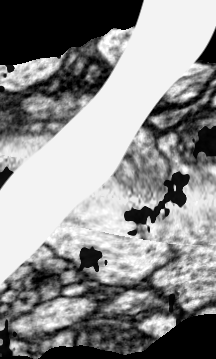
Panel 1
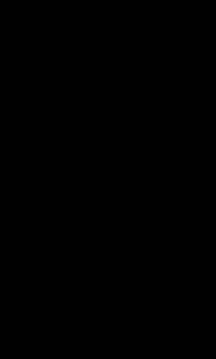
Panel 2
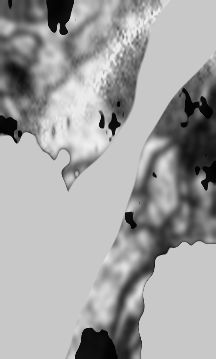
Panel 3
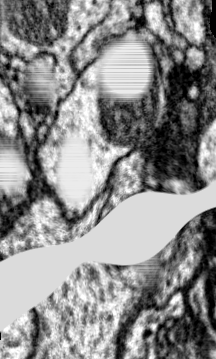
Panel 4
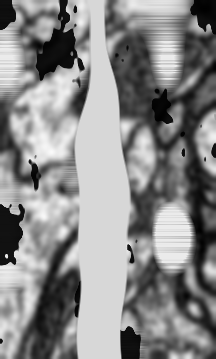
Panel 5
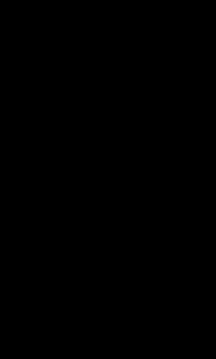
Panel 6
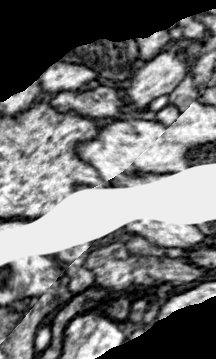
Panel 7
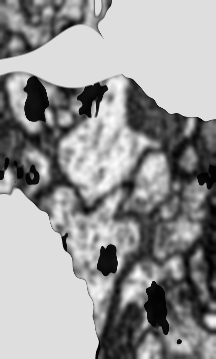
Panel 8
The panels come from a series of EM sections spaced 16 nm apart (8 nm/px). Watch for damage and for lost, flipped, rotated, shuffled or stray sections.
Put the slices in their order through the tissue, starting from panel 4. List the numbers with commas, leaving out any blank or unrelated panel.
4, 3, 1, 8, 7, 5

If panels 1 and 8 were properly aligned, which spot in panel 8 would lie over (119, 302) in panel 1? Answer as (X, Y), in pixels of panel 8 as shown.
(35, 151)

